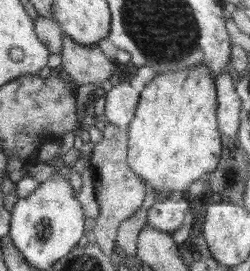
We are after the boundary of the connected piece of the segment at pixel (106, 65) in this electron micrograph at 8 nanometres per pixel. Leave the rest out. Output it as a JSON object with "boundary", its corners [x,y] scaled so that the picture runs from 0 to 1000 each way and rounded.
{"boundary":[[[256,129],[240,247],[288,284],[312,321],[348,306],[432,314],[460,269],[460,225],[424,210],[400,173],[344,173]]]}

